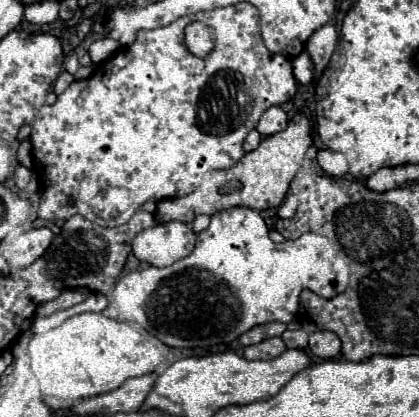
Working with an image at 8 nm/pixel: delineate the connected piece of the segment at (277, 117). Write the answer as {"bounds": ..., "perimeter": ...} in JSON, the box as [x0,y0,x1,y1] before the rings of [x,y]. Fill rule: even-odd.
{"bounds":[256,106,288,136],"perimeter":[[[270,106],[270,108],[262,114],[256,130],[258,130],[262,136],[272,136],[272,134],[284,130],[286,124],[288,124],[286,112],[284,112],[280,106]]]}

